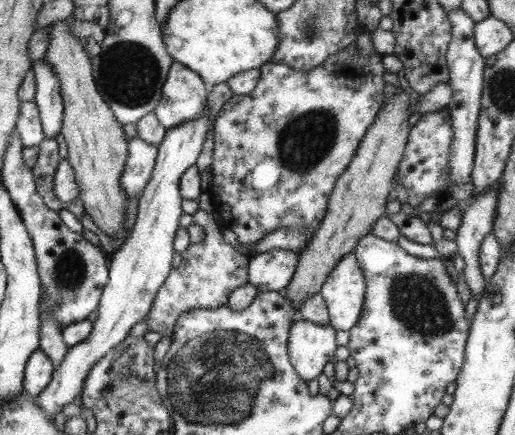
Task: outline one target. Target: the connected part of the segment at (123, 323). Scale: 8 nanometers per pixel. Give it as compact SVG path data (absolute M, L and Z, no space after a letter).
M208 108L200 118L192 122L165 130L163 140L157 145L155 162L142 188L137 204L137 216L129 229L128 237L120 248L108 257L107 282L104 284L97 305L97 317L92 322L92 331L78 345L72 345L64 361L53 371L48 386L35 398L34 403L46 417L54 417L64 405L72 403L80 395L88 372L100 358L110 352L128 336L132 326L142 321L151 308L158 288L162 285L174 255L173 239L177 235L180 210L179 181L186 171L194 167L196 157L202 149L209 125Z

